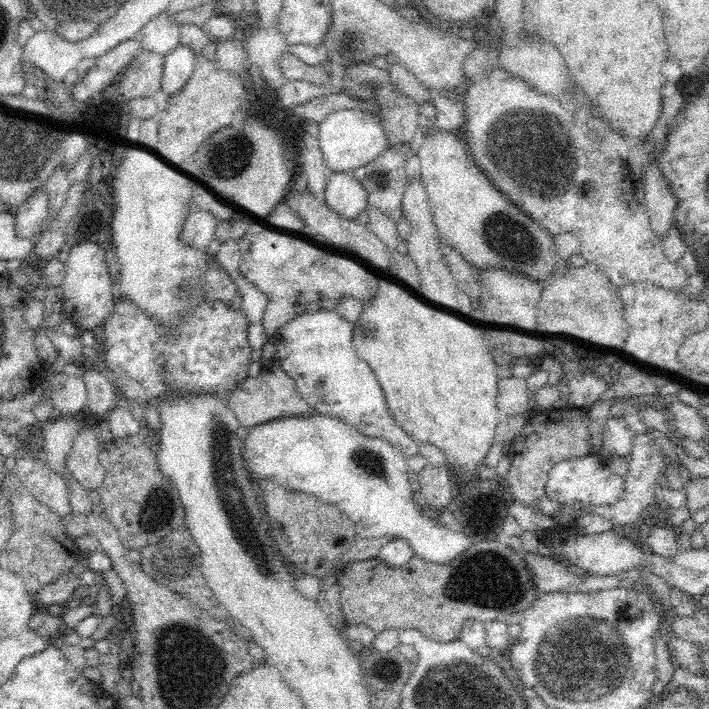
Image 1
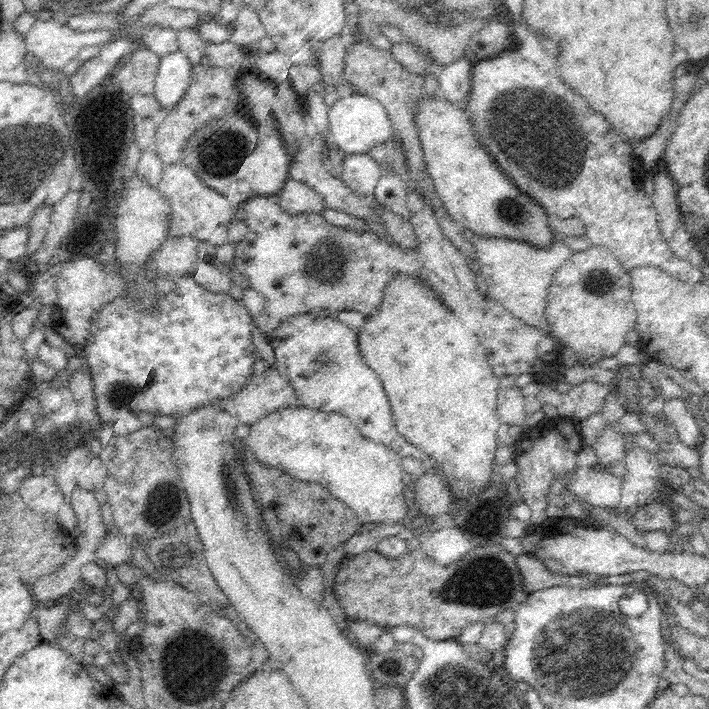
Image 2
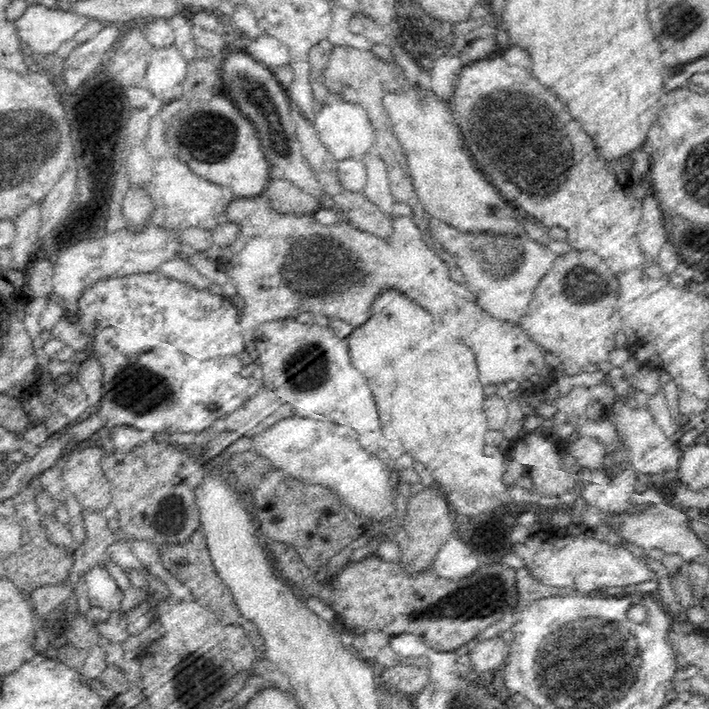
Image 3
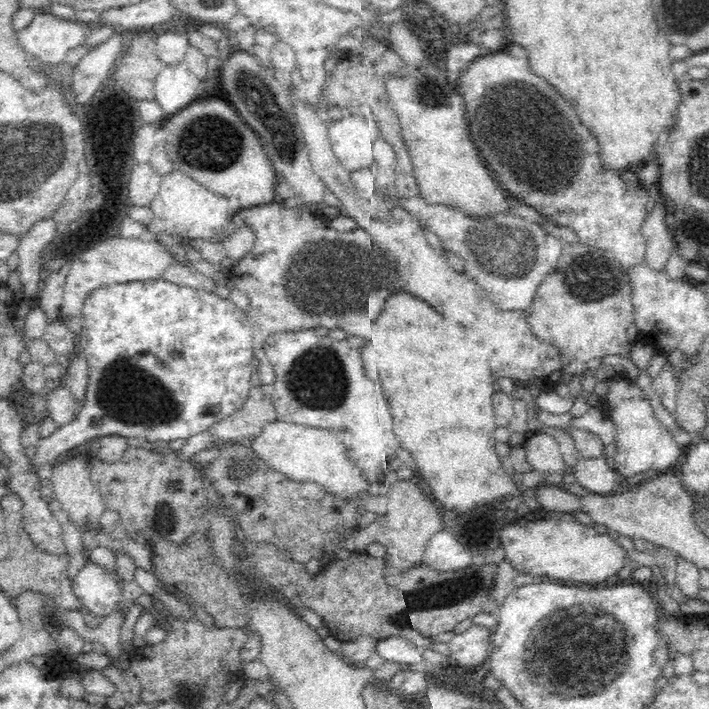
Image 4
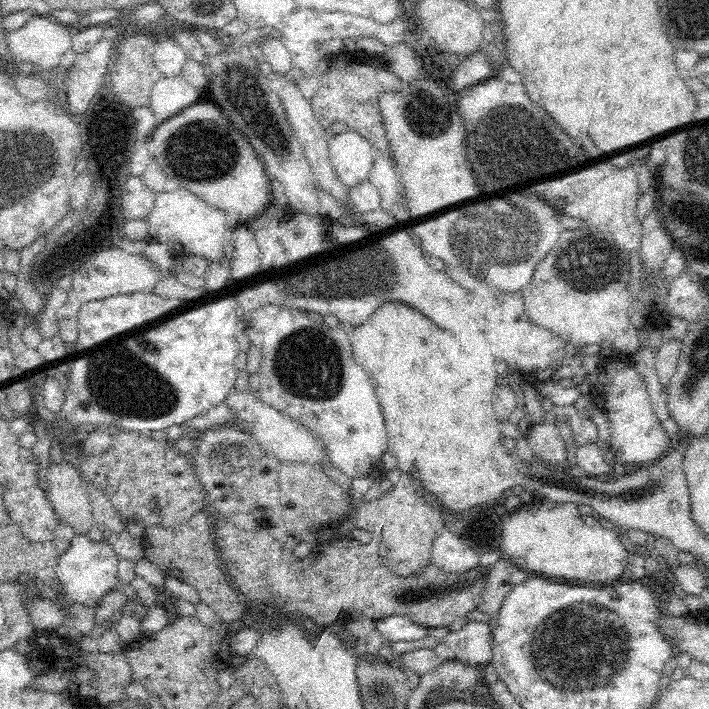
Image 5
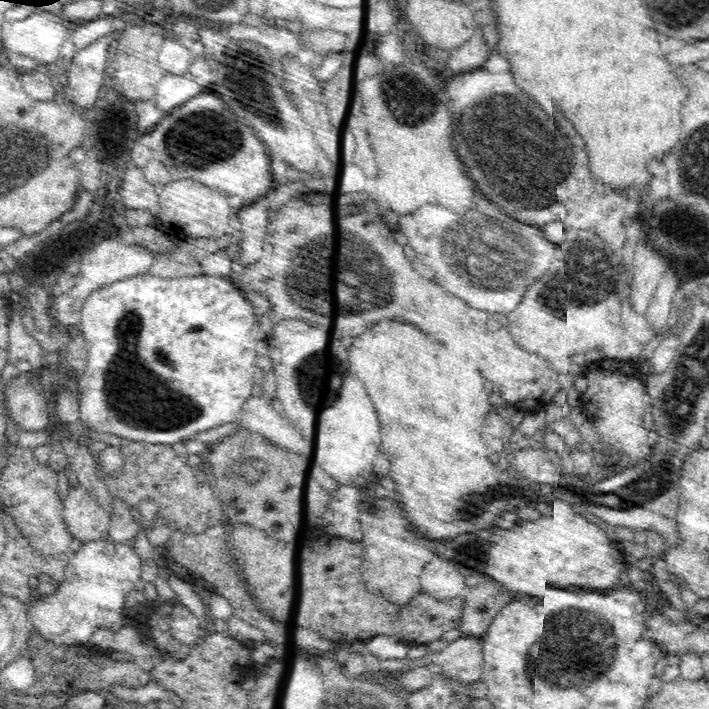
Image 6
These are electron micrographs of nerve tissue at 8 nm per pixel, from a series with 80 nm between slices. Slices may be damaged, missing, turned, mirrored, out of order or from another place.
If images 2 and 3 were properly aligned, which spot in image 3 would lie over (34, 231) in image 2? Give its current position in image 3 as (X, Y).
(29, 219)

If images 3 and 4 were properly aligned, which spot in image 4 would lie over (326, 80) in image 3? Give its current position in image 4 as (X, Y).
(337, 91)

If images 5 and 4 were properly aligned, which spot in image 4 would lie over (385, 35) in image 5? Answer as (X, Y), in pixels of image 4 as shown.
(386, 12)

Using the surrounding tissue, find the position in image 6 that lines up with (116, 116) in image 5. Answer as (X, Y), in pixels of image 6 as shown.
(121, 109)

